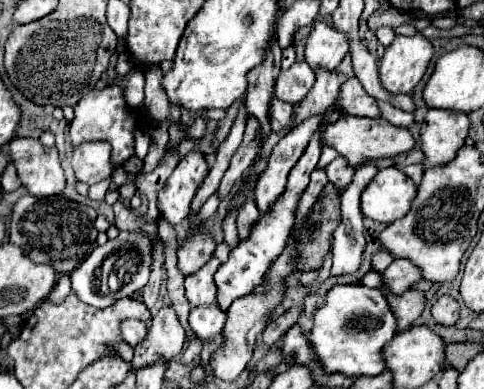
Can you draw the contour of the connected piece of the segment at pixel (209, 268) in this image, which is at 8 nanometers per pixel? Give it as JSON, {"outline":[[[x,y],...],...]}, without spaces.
{"outline":[[[214,255],[210,257],[210,261],[198,269],[196,273],[188,275],[184,279],[184,287],[186,287],[186,297],[190,301],[192,307],[198,305],[208,305],[216,301],[216,283],[214,283],[214,273],[220,267],[220,259],[216,259]]]}

